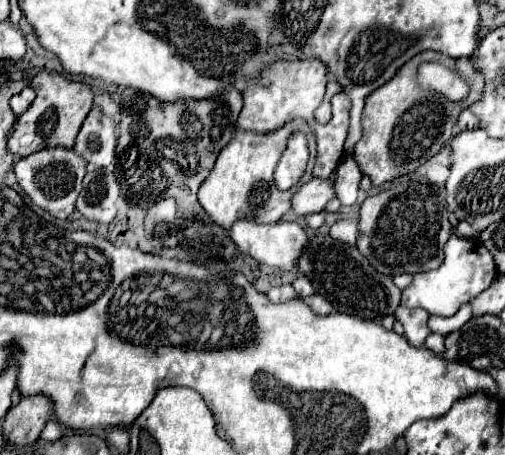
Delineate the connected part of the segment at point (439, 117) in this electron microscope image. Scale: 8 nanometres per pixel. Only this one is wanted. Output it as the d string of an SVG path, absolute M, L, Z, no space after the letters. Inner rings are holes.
M426 50L416 54L410 62L406 62L396 76L374 90L364 104L362 110L362 138L354 146L354 160L362 174L366 174L374 186L382 186L384 182L390 182L402 174L408 174L428 162L432 156L436 156L452 138L452 128L458 120L460 110L472 106L482 98L484 92L484 76L474 68L470 74L472 78L472 90L466 100L452 102L446 96L438 92L428 92L420 88L418 84L418 66L424 62L442 62L446 66L456 68L456 60L434 50Z

